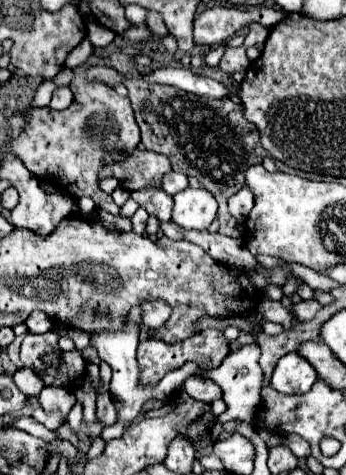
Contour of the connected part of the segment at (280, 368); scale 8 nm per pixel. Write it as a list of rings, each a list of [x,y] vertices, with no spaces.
[[[287,353],[277,363],[271,387],[281,393],[305,393],[317,381],[317,373],[309,361],[305,361],[299,353]]]

